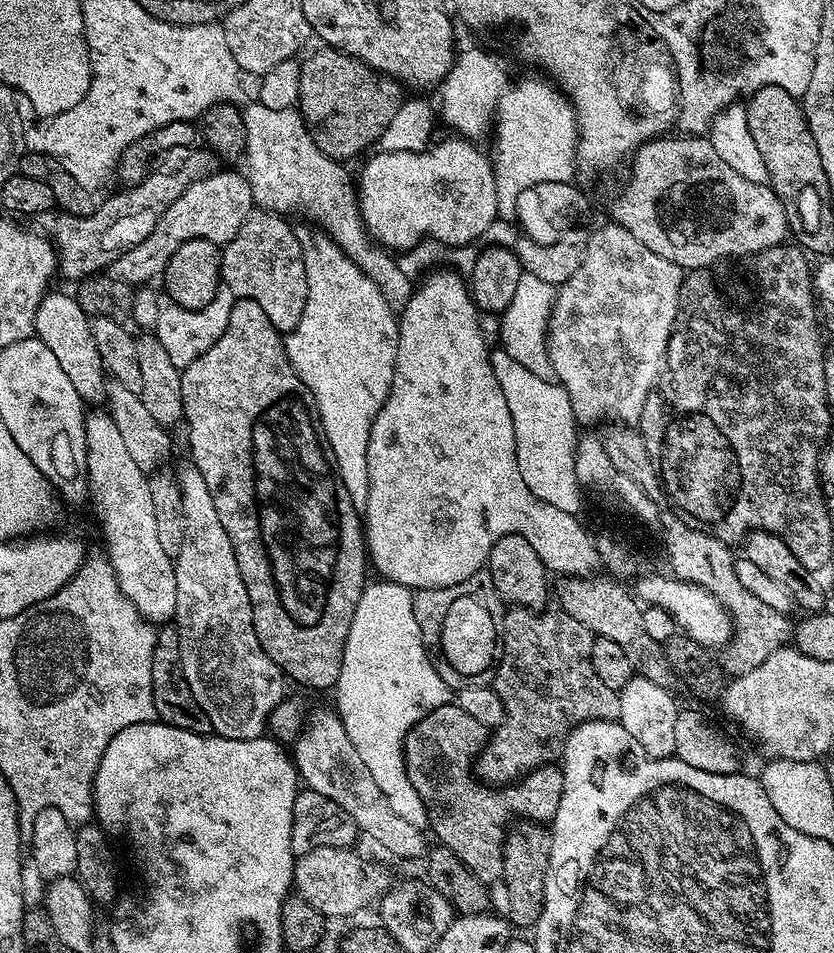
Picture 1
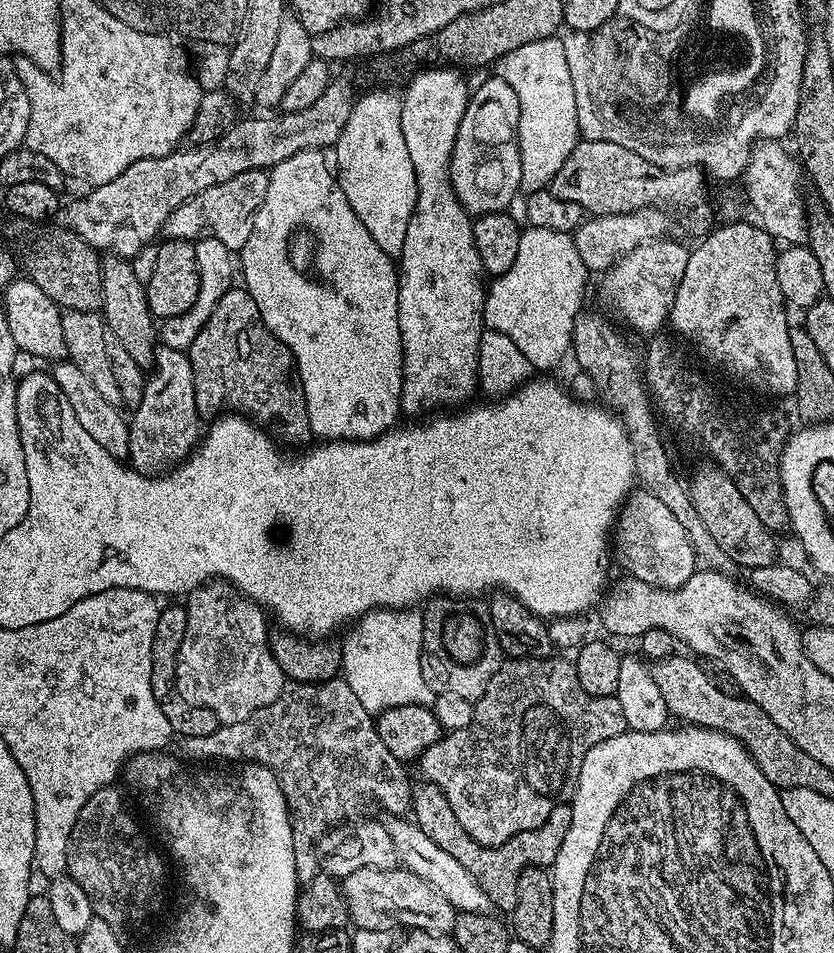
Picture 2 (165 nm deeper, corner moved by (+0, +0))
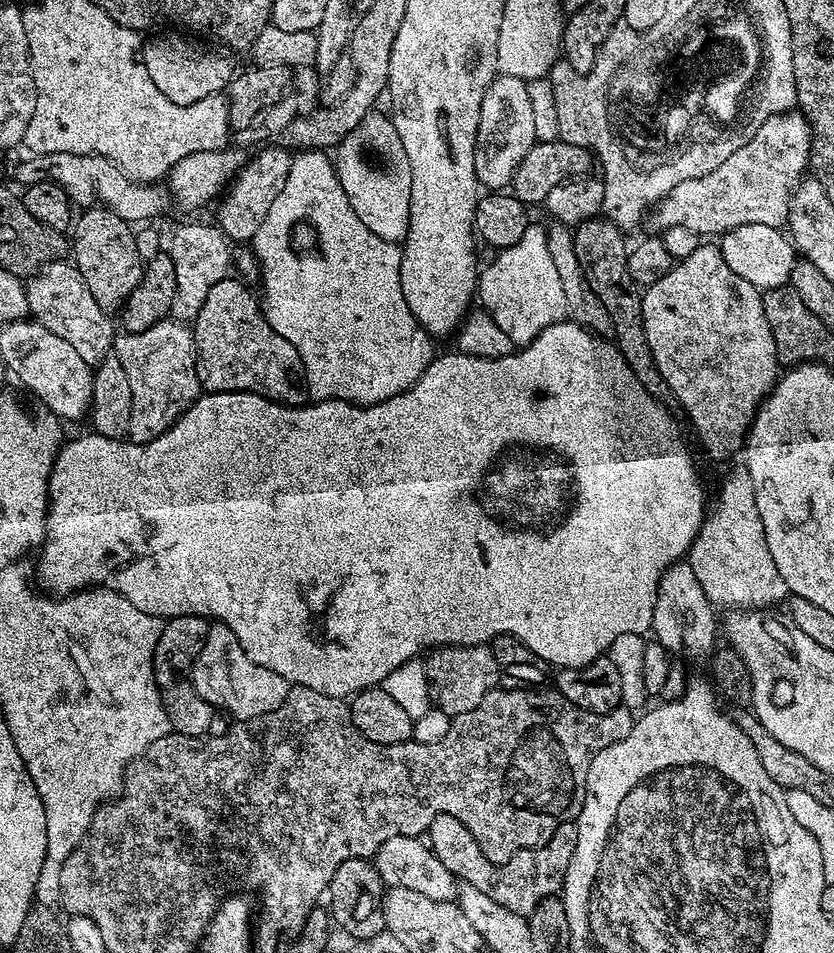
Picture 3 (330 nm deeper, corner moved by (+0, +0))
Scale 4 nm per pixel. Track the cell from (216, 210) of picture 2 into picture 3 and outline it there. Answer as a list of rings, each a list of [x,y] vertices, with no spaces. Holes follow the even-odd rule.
[[[283,146],[277,148],[264,148],[256,157],[249,159],[237,174],[236,179],[227,189],[224,201],[221,199],[220,220],[218,227],[229,241],[251,242],[258,234],[258,226],[270,214],[270,206],[274,206],[274,198],[282,191],[282,186],[286,186],[286,178],[290,174],[293,153]]]

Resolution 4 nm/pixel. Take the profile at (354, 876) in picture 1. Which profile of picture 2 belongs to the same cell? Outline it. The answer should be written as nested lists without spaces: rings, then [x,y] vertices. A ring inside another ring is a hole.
[[[403,866],[391,868],[363,868],[343,877],[342,891],[348,904],[348,915],[356,928],[378,930],[391,929],[392,924],[401,924],[404,930],[419,930],[437,934],[451,933],[458,915],[456,909],[418,874]]]

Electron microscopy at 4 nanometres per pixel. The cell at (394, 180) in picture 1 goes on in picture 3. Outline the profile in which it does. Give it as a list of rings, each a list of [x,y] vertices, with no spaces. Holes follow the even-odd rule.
[[[497,75],[482,98],[482,110],[478,114],[474,170],[481,185],[488,190],[507,189],[514,178],[514,170],[518,170],[518,162],[526,158],[536,143],[538,141],[534,134],[534,110],[530,107],[528,81]]]

